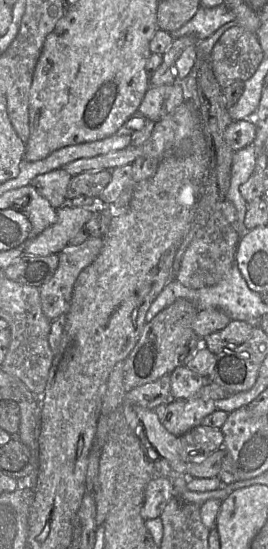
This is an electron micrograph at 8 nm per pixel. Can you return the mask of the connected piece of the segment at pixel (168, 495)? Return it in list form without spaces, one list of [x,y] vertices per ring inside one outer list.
[[[156,475],[146,486],[140,515],[146,521],[159,518],[166,505],[175,497],[172,479]]]

